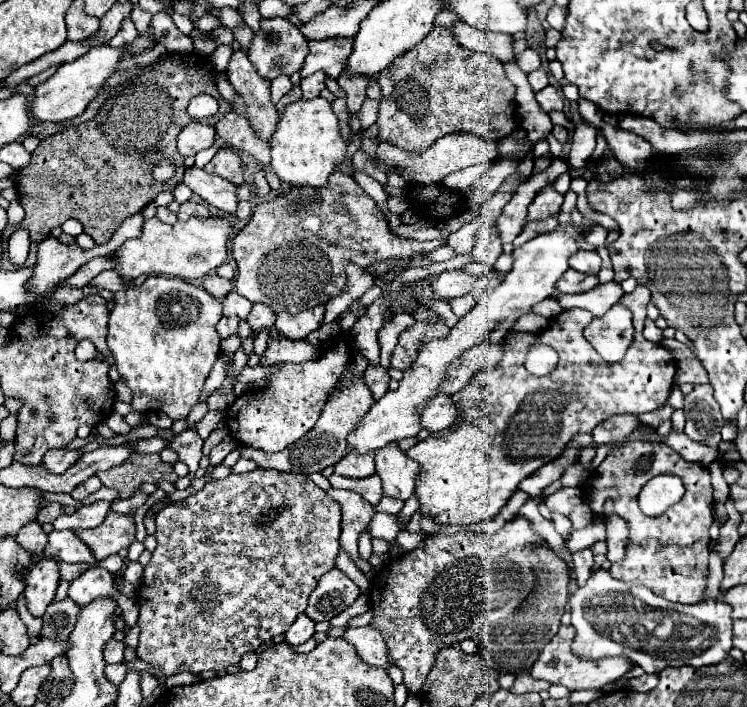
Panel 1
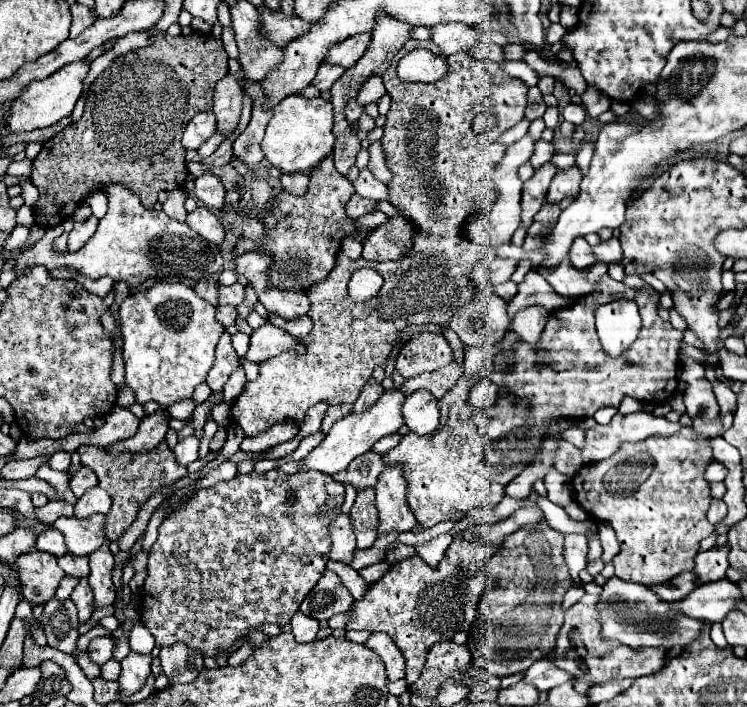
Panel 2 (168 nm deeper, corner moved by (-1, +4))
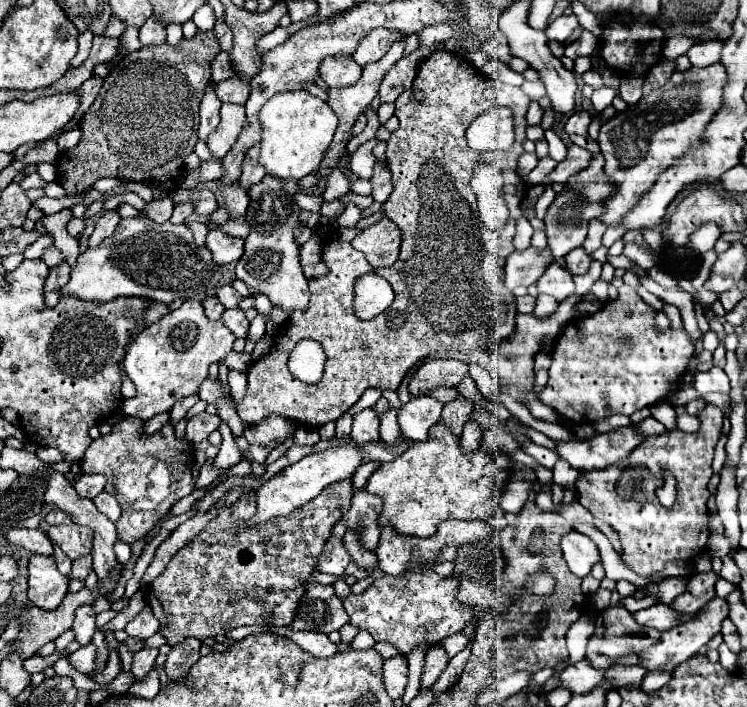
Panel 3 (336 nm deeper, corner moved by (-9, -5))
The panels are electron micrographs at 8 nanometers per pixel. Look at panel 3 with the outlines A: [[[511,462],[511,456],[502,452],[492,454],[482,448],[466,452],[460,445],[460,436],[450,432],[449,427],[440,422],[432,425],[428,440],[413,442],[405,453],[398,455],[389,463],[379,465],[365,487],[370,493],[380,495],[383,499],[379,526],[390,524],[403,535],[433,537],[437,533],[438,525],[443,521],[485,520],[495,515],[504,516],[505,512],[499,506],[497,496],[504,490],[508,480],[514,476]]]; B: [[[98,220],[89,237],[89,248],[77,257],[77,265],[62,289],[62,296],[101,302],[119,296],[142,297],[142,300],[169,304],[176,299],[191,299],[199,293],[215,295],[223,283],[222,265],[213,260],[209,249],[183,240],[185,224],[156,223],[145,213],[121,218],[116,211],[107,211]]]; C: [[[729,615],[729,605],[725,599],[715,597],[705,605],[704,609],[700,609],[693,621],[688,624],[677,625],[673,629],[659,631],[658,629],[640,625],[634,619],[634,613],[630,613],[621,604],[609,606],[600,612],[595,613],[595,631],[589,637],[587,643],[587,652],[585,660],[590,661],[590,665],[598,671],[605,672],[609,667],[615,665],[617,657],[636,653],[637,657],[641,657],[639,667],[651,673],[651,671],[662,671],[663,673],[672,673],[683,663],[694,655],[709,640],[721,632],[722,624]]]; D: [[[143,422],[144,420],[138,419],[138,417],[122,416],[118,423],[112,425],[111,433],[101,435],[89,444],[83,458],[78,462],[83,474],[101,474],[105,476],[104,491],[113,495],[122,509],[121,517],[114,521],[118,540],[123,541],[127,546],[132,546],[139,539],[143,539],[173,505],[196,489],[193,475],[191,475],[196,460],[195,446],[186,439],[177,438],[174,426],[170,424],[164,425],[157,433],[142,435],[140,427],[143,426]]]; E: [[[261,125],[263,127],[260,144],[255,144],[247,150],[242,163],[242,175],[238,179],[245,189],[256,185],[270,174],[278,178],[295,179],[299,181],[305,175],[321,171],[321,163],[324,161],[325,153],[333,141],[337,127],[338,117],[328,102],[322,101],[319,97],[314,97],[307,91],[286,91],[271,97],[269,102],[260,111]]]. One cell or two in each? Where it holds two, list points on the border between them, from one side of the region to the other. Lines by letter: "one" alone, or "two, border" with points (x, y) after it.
A: one
B: two, border (121, 218), (109, 237), (95, 248), (89, 248)
C: one
D: one
E: two, border (260, 144), (258, 161), (268, 173)

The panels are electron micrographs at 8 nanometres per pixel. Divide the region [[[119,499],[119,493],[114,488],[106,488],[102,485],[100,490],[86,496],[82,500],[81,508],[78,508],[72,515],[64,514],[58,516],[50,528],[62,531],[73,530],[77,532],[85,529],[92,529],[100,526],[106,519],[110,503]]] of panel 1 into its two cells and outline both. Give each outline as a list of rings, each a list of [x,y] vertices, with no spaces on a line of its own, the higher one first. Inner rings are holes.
[[[102,485],[102,488],[100,490],[97,490],[94,494],[90,494],[90,496],[86,496],[84,500],[82,500],[81,504],[84,506],[89,506],[90,504],[94,504],[94,502],[100,502],[100,501],[109,501],[113,502],[119,499],[119,493],[117,490],[114,490],[114,488],[106,488]]]
[[[97,501],[89,506],[83,505],[72,515],[64,514],[58,516],[56,521],[50,525],[50,528],[59,531],[73,530],[73,532],[96,528],[106,519],[110,503],[109,501]]]

